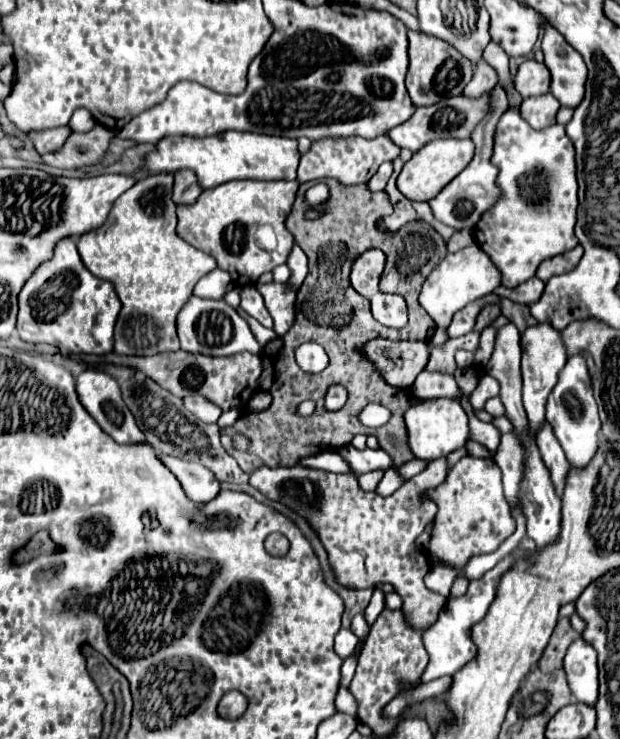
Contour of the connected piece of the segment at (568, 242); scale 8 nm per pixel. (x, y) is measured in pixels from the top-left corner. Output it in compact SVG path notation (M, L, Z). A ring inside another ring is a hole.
M507 109L495 127L491 163L499 167L497 183L501 183L505 199L477 223L475 241L501 271L503 285L517 287L523 279L535 276L542 261L578 244L574 233L577 211L575 147L566 135L565 126L551 125L537 131L521 119L519 111Z

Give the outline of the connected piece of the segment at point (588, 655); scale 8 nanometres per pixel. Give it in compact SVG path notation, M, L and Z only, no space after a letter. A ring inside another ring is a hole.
M575 639L565 655L565 673L573 697L585 705L597 701L597 651L583 639Z

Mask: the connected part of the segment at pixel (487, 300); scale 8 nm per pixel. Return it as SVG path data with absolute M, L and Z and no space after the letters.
M491 293L491 295L485 295L485 297L477 299L477 301L473 301L473 303L465 305L463 309L459 309L459 311L453 315L453 321L451 321L449 329L447 329L449 337L461 337L461 335L473 331L475 319L477 319L479 311L481 311L485 305L499 305L499 297L497 297L495 293Z

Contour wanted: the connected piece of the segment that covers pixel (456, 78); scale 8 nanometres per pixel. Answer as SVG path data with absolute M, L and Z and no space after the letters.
M409 31L407 91L417 107L433 105L441 97L453 97L453 95L463 93L471 77L473 77L473 61L461 55L451 43L425 35L423 31Z

